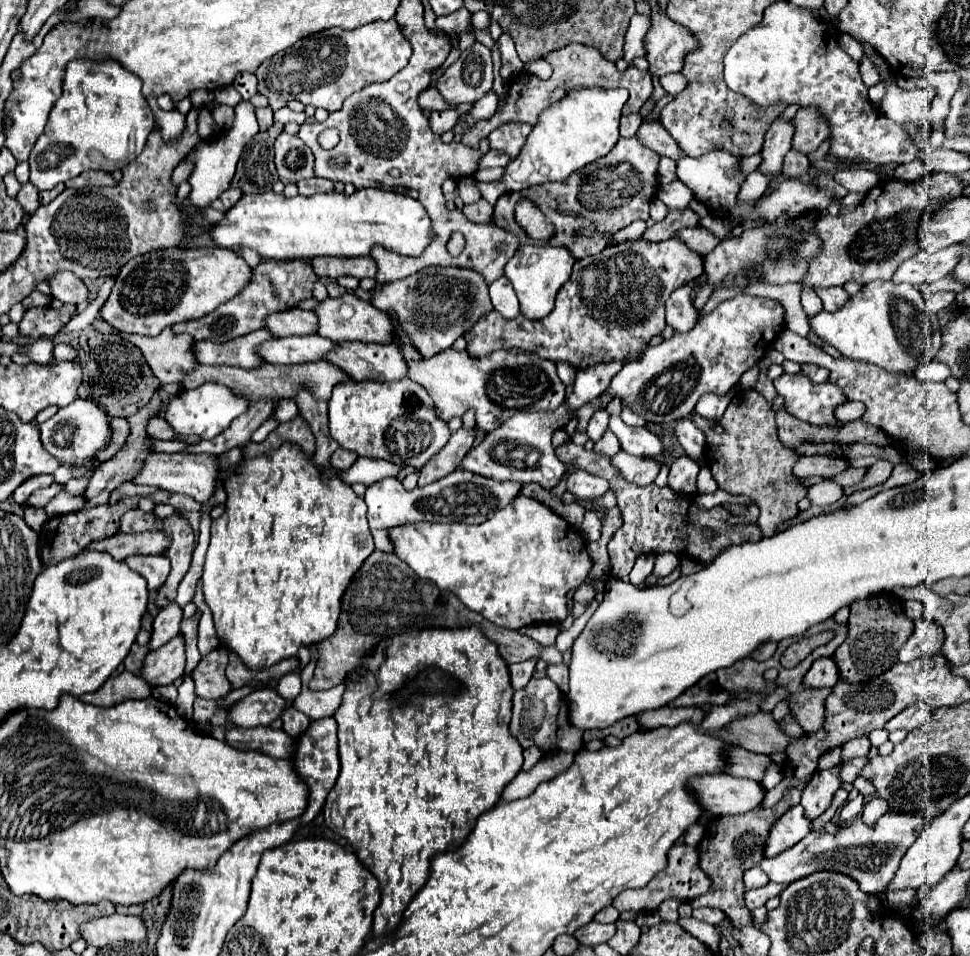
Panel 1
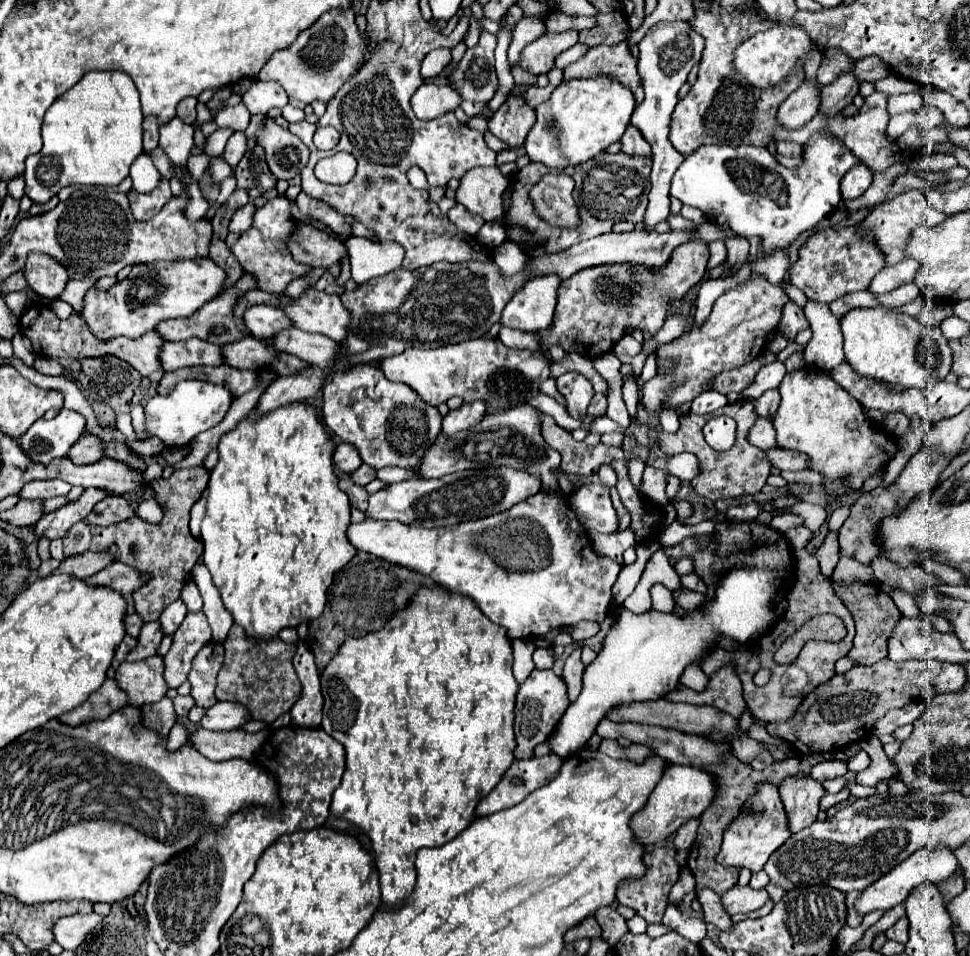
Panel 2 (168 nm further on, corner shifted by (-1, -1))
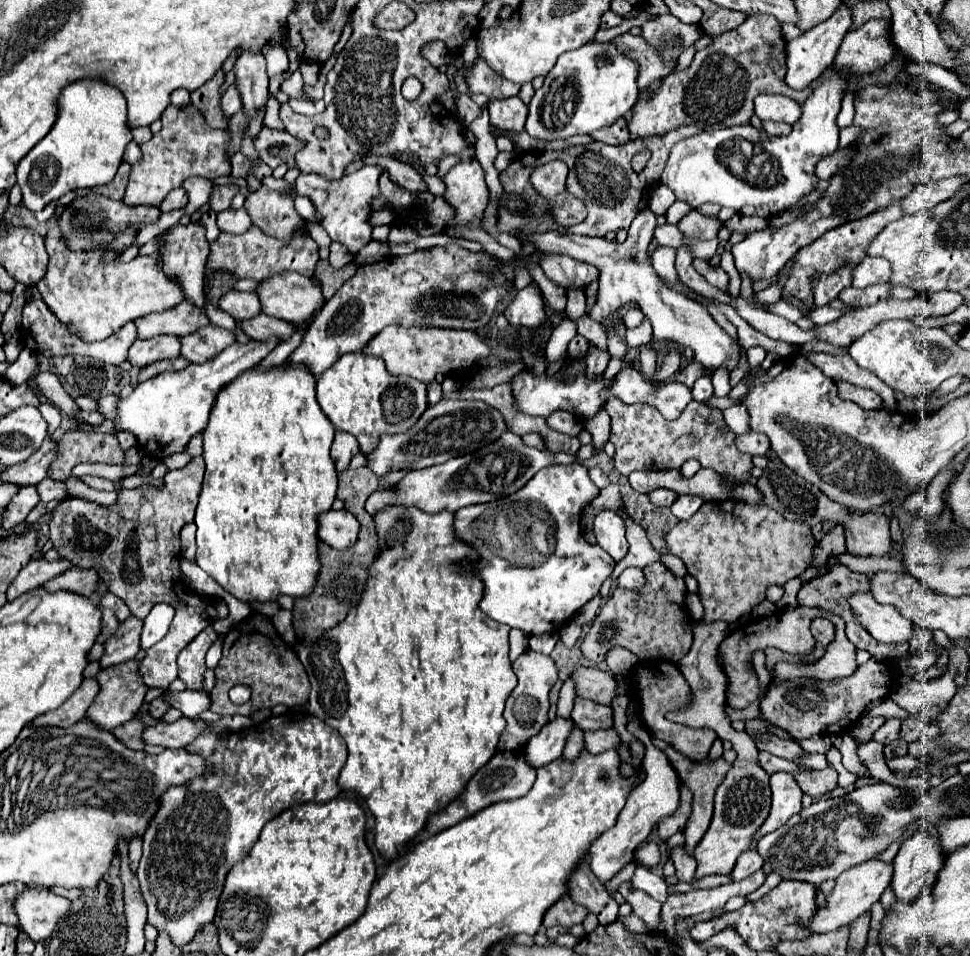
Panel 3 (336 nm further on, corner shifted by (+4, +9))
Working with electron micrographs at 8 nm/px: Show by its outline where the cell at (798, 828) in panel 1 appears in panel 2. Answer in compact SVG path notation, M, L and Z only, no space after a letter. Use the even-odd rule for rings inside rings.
M762 785L758 789L758 793L744 803L746 811L740 813L740 817L726 829L724 833L724 843L722 843L722 851L716 857L718 863L726 865L726 867L746 867L752 873L760 871L764 867L764 863L768 861L768 857L782 845L786 843L786 839L790 837L790 829L788 829L788 817L784 811L784 803L780 799L780 793L774 785Z

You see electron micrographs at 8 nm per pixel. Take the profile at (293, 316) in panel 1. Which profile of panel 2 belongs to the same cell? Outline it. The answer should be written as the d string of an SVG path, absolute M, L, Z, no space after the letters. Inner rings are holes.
M254 305L246 309L244 319L246 319L246 327L250 329L250 333L258 339L272 339L272 335L264 335L264 333L276 335L278 331L292 327L286 313L280 307L270 307L270 305Z

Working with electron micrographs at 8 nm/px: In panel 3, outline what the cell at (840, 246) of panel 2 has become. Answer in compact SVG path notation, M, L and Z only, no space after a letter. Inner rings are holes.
M841 267L831 275L821 275L815 281L815 307L825 307L829 301L837 299L843 289L851 287L851 267Z

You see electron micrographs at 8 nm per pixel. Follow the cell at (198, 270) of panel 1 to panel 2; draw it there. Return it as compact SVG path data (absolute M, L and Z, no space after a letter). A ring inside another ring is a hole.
M210 257L178 259L174 263L156 261L152 265L134 265L130 275L112 285L108 291L90 289L86 293L82 319L98 339L110 339L118 335L138 339L146 331L156 329L160 321L194 315L202 305L220 295L220 291L224 289L224 281L226 271Z

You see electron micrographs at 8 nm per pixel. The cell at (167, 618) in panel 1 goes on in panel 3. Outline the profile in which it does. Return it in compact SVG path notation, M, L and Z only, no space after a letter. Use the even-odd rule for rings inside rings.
M129 617L123 623L119 623L117 633L107 637L105 641L105 651L99 659L99 667L107 669L111 665L119 665L133 659L139 651L141 629L143 629L143 621L137 617Z

